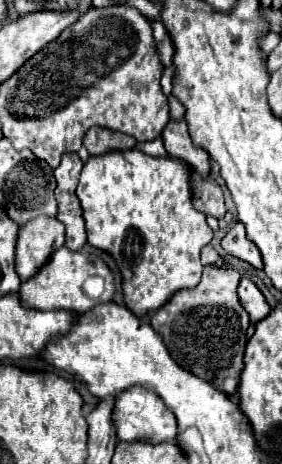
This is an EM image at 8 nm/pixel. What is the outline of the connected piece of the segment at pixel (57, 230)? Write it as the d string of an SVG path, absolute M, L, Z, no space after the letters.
M38 216L24 224L16 244L16 272L20 280L34 276L60 246L64 246L64 224L60 220Z

